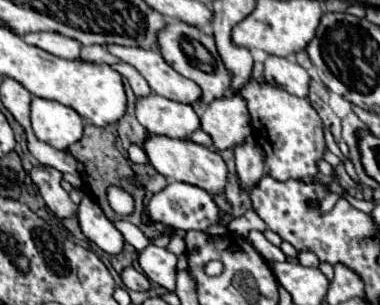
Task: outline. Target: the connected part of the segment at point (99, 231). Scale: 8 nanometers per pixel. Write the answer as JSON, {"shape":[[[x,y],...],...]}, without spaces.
{"shape":[[[82,197],[78,205],[78,221],[82,227],[82,233],[96,243],[102,251],[110,255],[118,255],[124,245],[122,233],[114,227],[114,223],[104,215],[100,205],[96,205],[94,199]]]}

